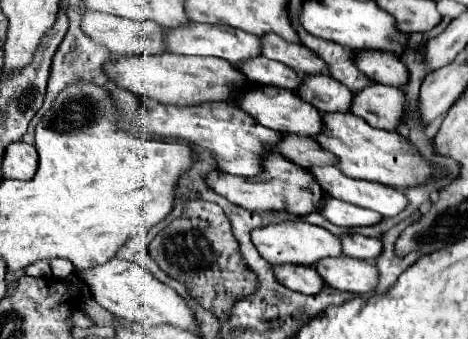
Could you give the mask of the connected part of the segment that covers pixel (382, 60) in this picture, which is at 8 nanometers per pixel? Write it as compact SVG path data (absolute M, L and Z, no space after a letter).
M360 51L356 57L360 71L376 83L404 87L408 83L408 67L398 55L380 51Z

